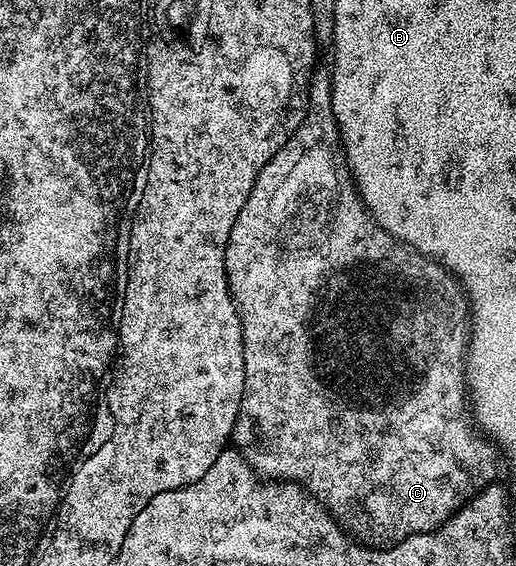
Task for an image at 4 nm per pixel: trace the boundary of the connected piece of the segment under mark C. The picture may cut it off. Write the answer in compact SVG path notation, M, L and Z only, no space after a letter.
M315 66L310 77L310 110L307 111L304 121L292 133L292 137L286 142L277 153L260 169L256 177L256 185L252 185L252 193L248 193L248 201L244 203L244 209L240 209L240 217L232 225L232 233L228 237L226 246L226 280L230 286L230 294L233 295L235 303L238 304L238 316L242 322L242 336L244 337L244 397L240 405L240 413L236 417L234 434L232 436L233 446L245 457L248 465L254 468L259 475L275 481L293 481L306 488L311 495L317 497L324 504L327 511L338 520L338 526L347 535L366 545L393 545L401 539L407 539L409 535L417 535L433 531L442 526L454 512L465 507L481 491L490 486L499 478L498 459L500 452L485 435L481 434L468 410L468 388L466 385L466 348L470 345L470 304L462 284L455 279L446 268L441 267L429 255L422 255L413 251L405 243L399 243L382 228L373 215L366 209L366 202L358 192L358 186L354 183L354 177L350 173L350 166L346 163L346 152L342 150L342 135L338 131L338 122L332 109L332 93L330 92L330 81L332 71L329 66Z

